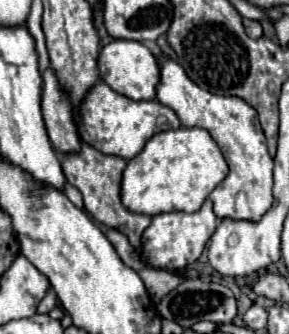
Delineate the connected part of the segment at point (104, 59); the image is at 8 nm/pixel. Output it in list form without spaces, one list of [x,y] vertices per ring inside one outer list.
[[[114,39],[108,43],[98,57],[98,69],[100,77],[124,97],[130,97],[134,101],[150,101],[156,99],[156,87],[160,83],[160,61],[158,57],[140,41],[128,41],[128,39]]]

